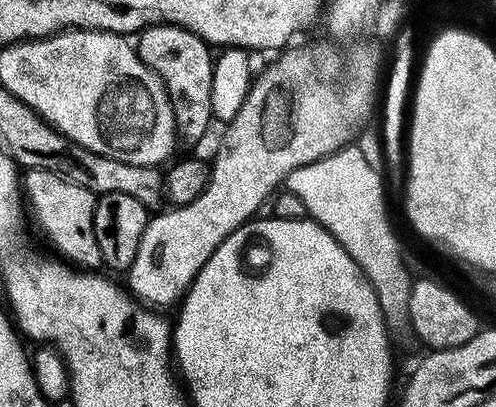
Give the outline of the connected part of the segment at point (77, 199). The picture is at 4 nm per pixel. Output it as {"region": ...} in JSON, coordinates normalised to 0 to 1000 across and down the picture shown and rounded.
{"region":[[[60,413],[44,432],[44,482],[52,494],[54,518],[60,531],[65,518],[75,555],[89,568],[91,585],[113,607],[111,627],[123,641],[161,663],[194,663],[204,656],[198,585],[190,585],[196,474],[173,467],[173,457],[157,457],[125,437],[113,423]]]}

